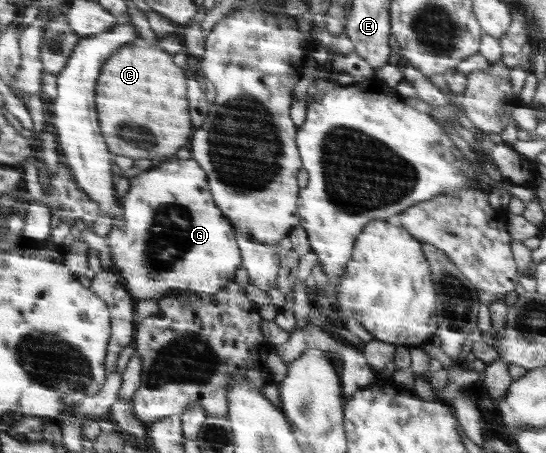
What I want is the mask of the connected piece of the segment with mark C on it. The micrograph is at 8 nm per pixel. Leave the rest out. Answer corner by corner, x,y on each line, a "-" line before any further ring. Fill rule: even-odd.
141,38
124,47
113,61
109,59
109,65
103,65
105,73
97,85
97,109
101,109
101,129
105,129
108,149
135,161
171,157
189,143
193,133
187,109
187,77
159,45
-
129,131
135,137
127,137

